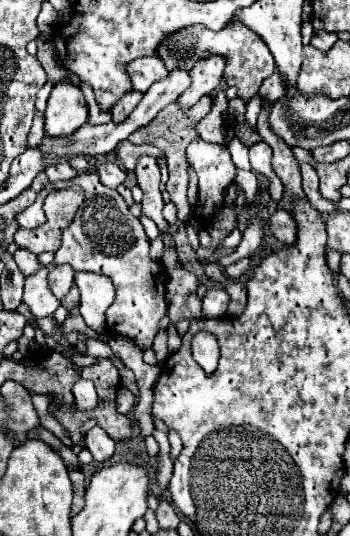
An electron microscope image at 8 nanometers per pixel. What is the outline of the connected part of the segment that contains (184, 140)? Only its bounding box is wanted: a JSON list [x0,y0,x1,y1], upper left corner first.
[128,95,212,223]

